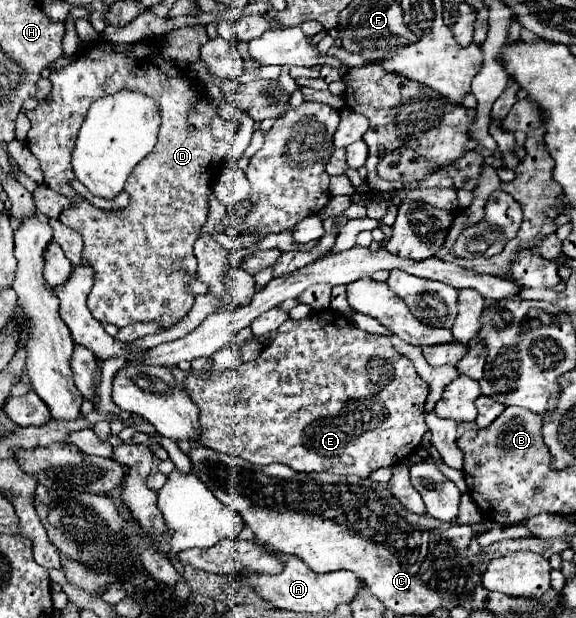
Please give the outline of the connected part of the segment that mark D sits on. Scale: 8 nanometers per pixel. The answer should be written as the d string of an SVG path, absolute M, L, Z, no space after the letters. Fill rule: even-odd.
M186 26L170 32L166 36L166 46L160 46L160 42L134 42L134 44L92 44L86 50L82 50L76 58L76 62L56 70L50 76L52 82L52 102L40 104L36 110L26 112L30 118L30 130L26 138L26 146L36 154L40 160L44 182L76 200L74 208L68 208L60 214L60 222L68 228L76 230L84 238L84 250L82 258L90 262L94 270L94 286L88 296L88 308L96 320L102 324L114 324L116 328L134 324L134 322L156 322L162 330L174 326L178 320L182 320L192 304L194 296L188 292L188 282L196 278L196 256L192 252L194 240L200 236L200 228L206 224L208 218L208 194L212 190L214 174L217 167L228 156L232 136L238 130L238 122L226 120L222 116L214 118L212 124L204 130L188 132L188 112L198 100L198 92L194 84L182 76L182 68L190 62L196 62L200 58L200 46L208 42L206 28L204 26ZM122 88L138 90L142 94L152 96L162 110L162 126L158 144L152 154L148 154L130 174L126 182L126 192L130 194L130 204L120 212L106 212L98 210L92 204L88 204L72 186L68 186L70 180L74 180L74 172L70 166L72 150L76 134L82 126L82 120L88 112L88 106L102 98L110 96Z

